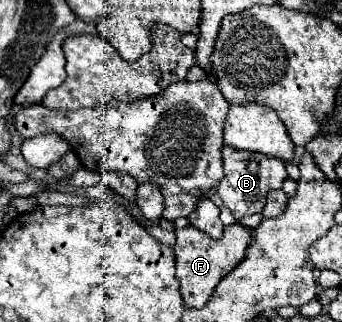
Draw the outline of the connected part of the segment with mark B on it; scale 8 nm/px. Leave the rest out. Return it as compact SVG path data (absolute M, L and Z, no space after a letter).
M223 146L223 166L225 166L225 178L219 182L217 192L223 200L223 204L233 212L235 220L261 212L265 206L267 194L271 190L281 188L283 180L287 178L285 162L281 158L263 156L259 152L243 152L243 150L235 150L231 146Z

